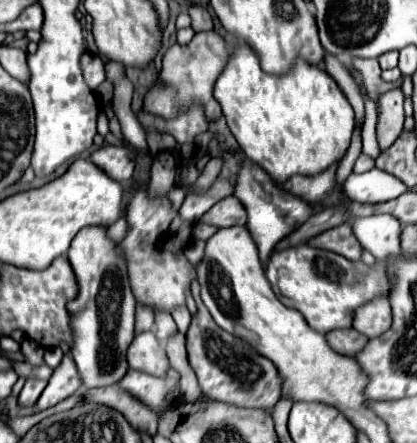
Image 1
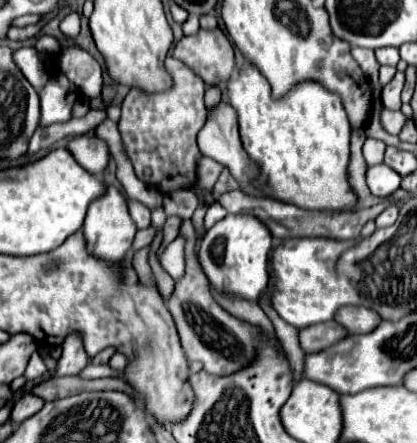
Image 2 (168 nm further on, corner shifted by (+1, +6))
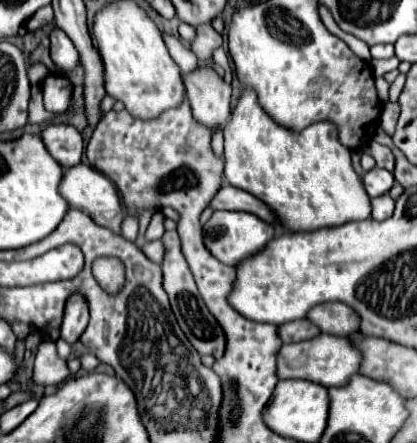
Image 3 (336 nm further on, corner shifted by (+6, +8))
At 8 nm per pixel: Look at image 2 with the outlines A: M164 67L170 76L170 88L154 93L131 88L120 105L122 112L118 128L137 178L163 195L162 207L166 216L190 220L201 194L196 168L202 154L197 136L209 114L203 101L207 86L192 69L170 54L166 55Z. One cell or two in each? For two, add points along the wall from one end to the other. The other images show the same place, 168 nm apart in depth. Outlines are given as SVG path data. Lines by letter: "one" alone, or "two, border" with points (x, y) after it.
A: two, border (163, 195), (176, 188), (190, 188), (198, 197)

